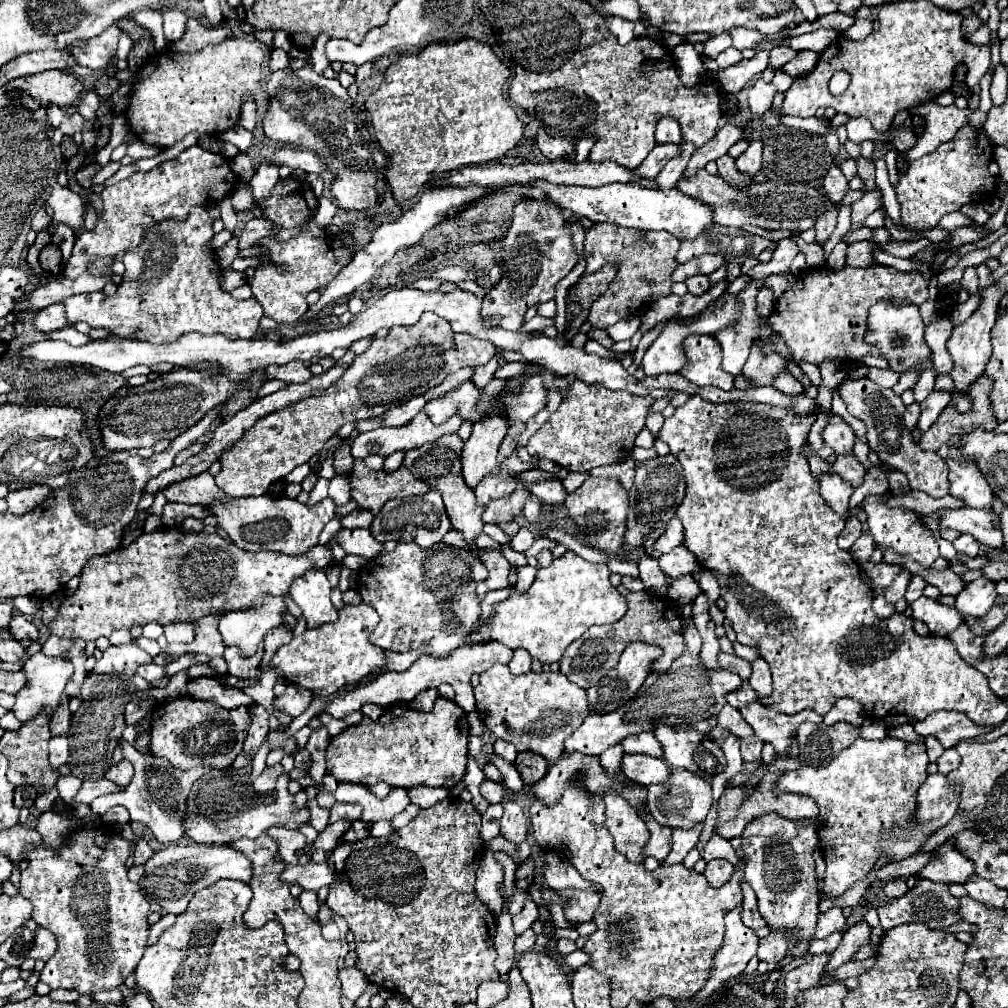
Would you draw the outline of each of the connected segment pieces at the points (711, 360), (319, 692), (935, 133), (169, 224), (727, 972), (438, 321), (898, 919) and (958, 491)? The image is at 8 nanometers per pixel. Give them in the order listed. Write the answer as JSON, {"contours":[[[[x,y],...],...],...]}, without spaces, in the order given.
{"contours":[[[[688,336],[684,340],[684,356],[688,356],[688,366],[680,370],[684,378],[698,386],[716,386],[720,390],[732,390],[732,376],[720,366],[722,348],[712,336]]],[[[344,604],[340,610],[338,610],[338,620],[334,624],[322,624],[318,628],[308,628],[302,636],[294,636],[290,644],[282,646],[274,658],[270,660],[270,666],[278,668],[284,676],[284,680],[288,684],[298,684],[306,690],[310,690],[314,694],[314,698],[324,698],[324,696],[330,696],[334,692],[338,692],[342,686],[346,684],[354,684],[354,682],[360,682],[364,680],[366,676],[374,674],[376,670],[384,668],[386,666],[386,656],[380,648],[376,648],[372,642],[370,642],[370,634],[374,632],[376,624],[380,622],[380,618],[376,616],[376,610],[370,606],[370,604],[358,604],[358,606],[352,606],[352,604]]],[[[926,102],[926,104],[918,104],[916,108],[912,108],[912,114],[918,114],[926,120],[926,130],[920,136],[918,144],[906,152],[908,162],[936,150],[938,144],[952,138],[958,132],[958,128],[970,120],[972,110],[970,108],[959,109],[954,104],[944,107],[938,106],[936,102]]],[[[194,206],[186,220],[162,220],[156,226],[152,226],[148,232],[144,232],[142,242],[128,250],[124,254],[124,266],[126,272],[122,276],[122,284],[118,286],[118,292],[114,296],[108,296],[104,292],[92,292],[92,294],[80,294],[64,300],[66,306],[66,320],[68,324],[86,322],[90,328],[104,328],[110,332],[110,336],[120,338],[136,338],[142,342],[162,344],[172,342],[178,336],[186,332],[200,332],[200,334],[226,334],[230,338],[254,338],[260,328],[260,318],[264,316],[262,306],[254,300],[238,300],[232,298],[226,290],[220,286],[220,266],[216,262],[216,254],[212,248],[212,218],[208,216],[204,206]]],[[[734,908],[732,912],[726,914],[724,922],[726,922],[726,936],[724,936],[724,944],[720,948],[720,952],[714,958],[714,968],[712,968],[712,976],[706,982],[706,986],[694,996],[694,1000],[704,1000],[708,996],[712,996],[714,992],[718,992],[726,982],[730,982],[732,978],[740,976],[746,968],[746,964],[750,962],[750,958],[756,954],[758,950],[758,936],[754,930],[746,928],[740,920],[740,912],[742,908]]],[[[424,312],[414,326],[394,326],[386,338],[374,340],[372,346],[354,358],[344,376],[326,388],[320,396],[300,400],[288,408],[262,416],[256,426],[224,452],[220,458],[222,470],[214,476],[224,494],[232,498],[260,496],[268,486],[296,466],[306,464],[324,442],[346,422],[368,420],[384,414],[388,408],[400,406],[414,396],[442,384],[442,380],[466,366],[484,366],[496,356],[496,346],[490,340],[478,340],[468,334],[454,334],[450,324],[434,312]]],[[[920,880],[916,888],[908,890],[902,898],[892,900],[886,906],[878,908],[878,916],[882,920],[882,928],[890,930],[898,924],[906,924],[906,922],[920,922],[926,924],[930,930],[946,930],[948,926],[952,926],[954,922],[960,920],[958,916],[958,898],[954,898],[948,890],[948,884],[936,884],[932,880]]],[[[954,436],[952,440],[948,440],[948,444],[938,448],[938,456],[942,456],[944,462],[948,464],[950,494],[962,498],[968,506],[990,510],[990,502],[994,494],[984,474],[972,460],[954,462],[950,458],[950,448],[960,448],[960,436]]]]}

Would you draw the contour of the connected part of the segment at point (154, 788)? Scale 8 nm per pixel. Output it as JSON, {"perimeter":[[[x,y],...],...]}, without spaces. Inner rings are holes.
{"perimeter":[[[120,740],[122,748],[124,748],[124,758],[132,760],[134,764],[134,778],[128,784],[128,788],[120,794],[110,794],[108,798],[100,796],[96,798],[90,808],[96,816],[102,816],[104,812],[108,812],[112,806],[122,804],[128,812],[130,812],[130,820],[140,820],[144,822],[152,834],[156,836],[158,842],[162,844],[170,844],[170,842],[178,842],[180,838],[184,838],[184,820],[186,820],[186,800],[188,800],[188,792],[192,788],[192,784],[202,778],[204,774],[212,772],[214,768],[208,766],[198,766],[192,770],[178,770],[174,768],[166,758],[154,758],[152,754],[142,754],[136,748],[132,748],[126,740]]]}

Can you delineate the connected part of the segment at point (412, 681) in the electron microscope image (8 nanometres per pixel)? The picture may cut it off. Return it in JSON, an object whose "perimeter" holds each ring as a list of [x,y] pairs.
{"perimeter":[[[488,642],[488,644],[462,644],[460,648],[454,648],[454,652],[450,652],[448,656],[428,656],[422,654],[406,672],[384,672],[380,676],[376,676],[372,682],[336,696],[328,706],[322,708],[322,712],[330,714],[332,718],[344,718],[356,710],[360,710],[364,704],[372,702],[378,706],[388,706],[394,700],[404,700],[410,702],[414,700],[414,696],[426,688],[436,688],[440,684],[450,684],[456,692],[456,702],[460,702],[464,712],[472,712],[474,710],[474,694],[472,694],[472,686],[470,686],[470,676],[472,674],[480,674],[488,668],[492,668],[494,664],[508,664],[512,660],[512,648],[506,648],[500,642]]]}

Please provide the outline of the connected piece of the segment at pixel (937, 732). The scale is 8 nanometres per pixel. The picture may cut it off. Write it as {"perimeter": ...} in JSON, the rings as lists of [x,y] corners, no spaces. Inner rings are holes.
{"perimeter":[[[934,712],[928,720],[916,722],[914,730],[920,736],[938,736],[944,748],[952,748],[958,740],[976,738],[990,732],[990,728],[976,728],[976,724],[972,724],[972,720],[968,720],[962,712]]]}

